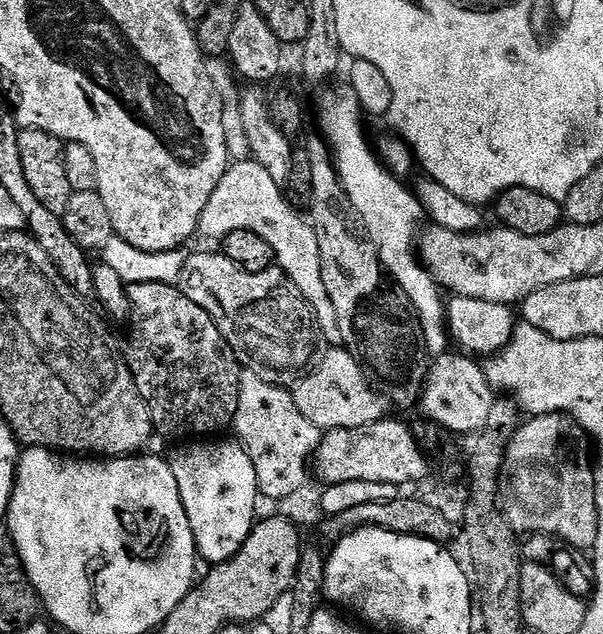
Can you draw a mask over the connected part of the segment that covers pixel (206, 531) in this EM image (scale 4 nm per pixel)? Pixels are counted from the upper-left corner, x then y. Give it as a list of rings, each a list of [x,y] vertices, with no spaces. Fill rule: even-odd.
[[[223,439],[183,443],[169,456],[173,479],[177,479],[181,491],[181,503],[189,515],[189,527],[193,531],[198,556],[202,560],[204,557],[211,567],[233,559],[233,555],[241,551],[255,526],[255,508],[261,502],[253,459],[249,459],[242,444],[230,445],[219,440]]]

